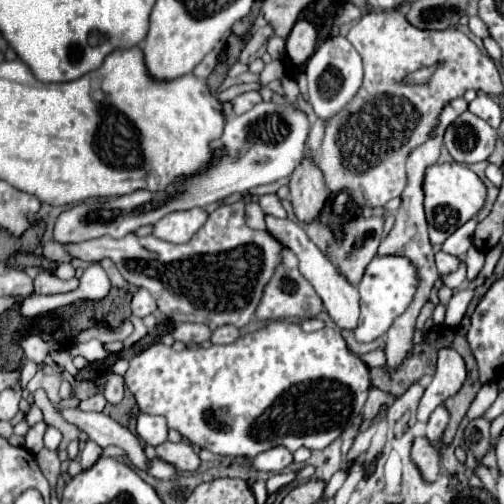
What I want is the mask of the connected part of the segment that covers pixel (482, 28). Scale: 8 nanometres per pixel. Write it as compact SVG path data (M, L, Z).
M469 17L469 29L471 29L477 37L481 37L481 39L489 37L489 29L487 29L487 25L485 25L479 17Z

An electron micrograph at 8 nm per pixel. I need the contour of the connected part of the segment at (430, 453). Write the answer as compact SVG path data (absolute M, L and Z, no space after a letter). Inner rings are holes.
M415 439L413 447L411 447L411 459L413 463L419 467L423 479L427 483L433 483L439 475L439 453L435 447L431 447L431 443L427 443L427 439Z

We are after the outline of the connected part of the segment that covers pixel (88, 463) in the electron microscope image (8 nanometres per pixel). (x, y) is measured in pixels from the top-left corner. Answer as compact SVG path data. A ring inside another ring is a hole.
M87 443L85 447L83 447L83 451L81 451L81 467L83 469L89 469L89 467L93 467L95 463L97 463L97 459L101 457L101 453L103 453L103 449L97 445L97 443Z

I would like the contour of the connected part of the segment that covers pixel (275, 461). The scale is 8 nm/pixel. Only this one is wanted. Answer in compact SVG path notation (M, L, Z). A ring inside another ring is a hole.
M273 447L249 459L249 467L253 471L265 471L265 473L281 473L291 463L293 455L285 447Z

